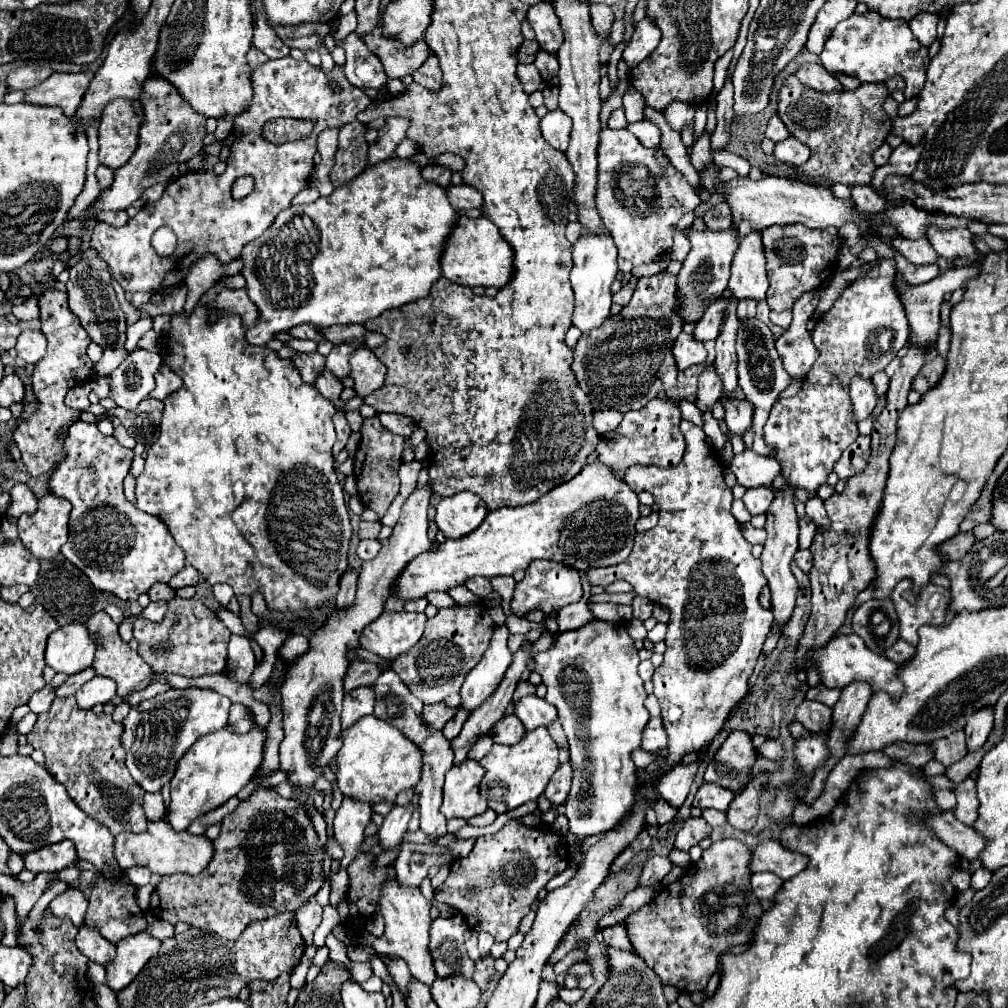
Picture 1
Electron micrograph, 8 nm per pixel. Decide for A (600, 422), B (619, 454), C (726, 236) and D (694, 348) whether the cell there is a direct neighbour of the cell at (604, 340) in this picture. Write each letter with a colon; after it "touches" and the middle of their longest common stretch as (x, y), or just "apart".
A: touches (610, 408)
B: touches (641, 407)
C: touches (680, 302)
D: touches (673, 354)

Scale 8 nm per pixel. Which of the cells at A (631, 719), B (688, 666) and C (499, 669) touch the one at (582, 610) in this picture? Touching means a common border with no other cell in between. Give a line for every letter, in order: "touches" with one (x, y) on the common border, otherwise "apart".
A: touches (577, 628)
B: touches (588, 579)
C: apart

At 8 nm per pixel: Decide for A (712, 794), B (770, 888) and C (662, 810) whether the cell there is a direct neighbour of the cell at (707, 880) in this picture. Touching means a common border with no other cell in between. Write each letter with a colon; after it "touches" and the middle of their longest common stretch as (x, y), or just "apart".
A: apart
B: touches (750, 888)
C: apart

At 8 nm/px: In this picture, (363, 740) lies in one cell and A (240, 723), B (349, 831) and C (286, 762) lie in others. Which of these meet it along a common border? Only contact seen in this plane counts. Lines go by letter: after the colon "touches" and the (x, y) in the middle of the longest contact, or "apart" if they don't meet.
A: apart
B: touches (357, 799)
C: touches (341, 743)

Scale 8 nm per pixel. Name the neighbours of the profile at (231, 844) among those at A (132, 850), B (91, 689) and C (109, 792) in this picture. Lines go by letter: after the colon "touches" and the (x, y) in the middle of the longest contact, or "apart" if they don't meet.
A: touches (198, 873)
B: apart
C: apart

